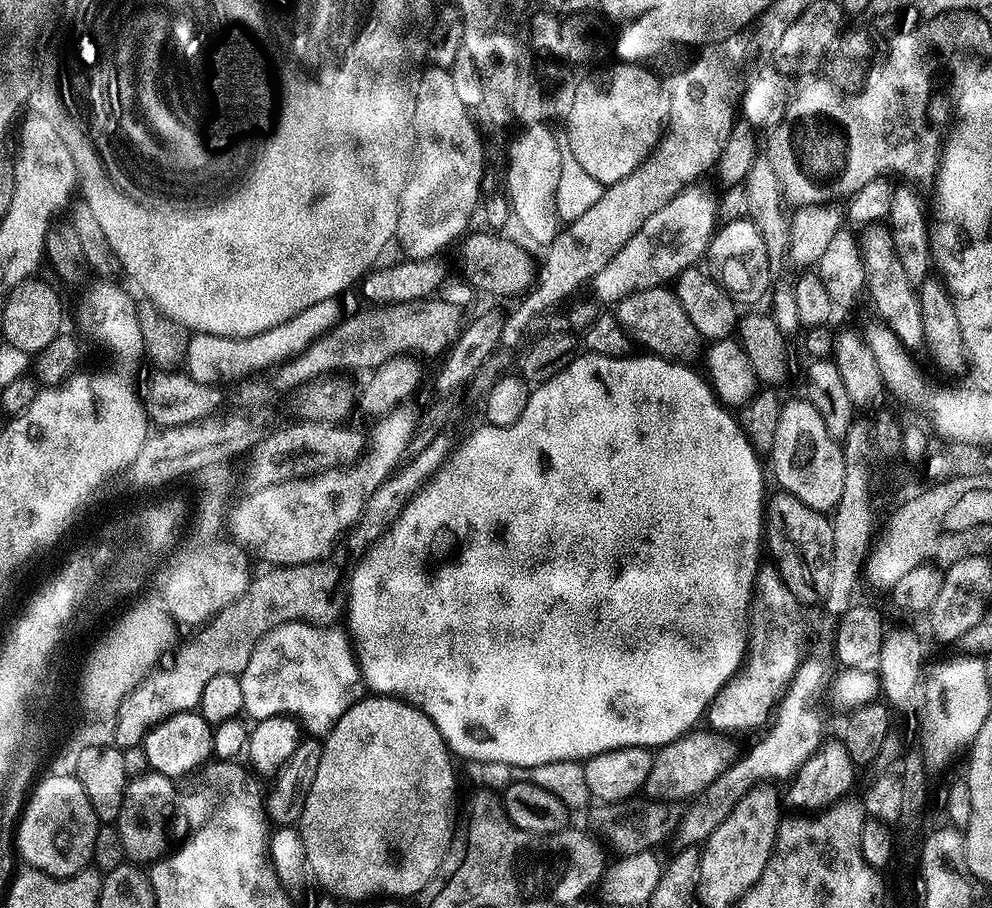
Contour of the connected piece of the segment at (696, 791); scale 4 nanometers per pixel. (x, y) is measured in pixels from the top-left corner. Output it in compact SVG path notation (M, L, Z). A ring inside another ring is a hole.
M693 730L685 736L678 737L674 742L655 749L650 766L650 778L646 778L642 792L649 800L663 800L665 802L688 802L700 795L732 765L737 759L738 751L731 744L727 735L719 731Z

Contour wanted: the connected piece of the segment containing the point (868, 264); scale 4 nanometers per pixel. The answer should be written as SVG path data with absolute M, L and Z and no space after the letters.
M877 222L865 224L859 229L860 258L864 267L864 286L866 296L872 299L881 321L898 330L897 337L904 344L910 342L910 350L916 350L923 345L922 316L918 314L918 298L915 289L908 284L908 279L902 270L901 263L895 254L891 230L887 223Z

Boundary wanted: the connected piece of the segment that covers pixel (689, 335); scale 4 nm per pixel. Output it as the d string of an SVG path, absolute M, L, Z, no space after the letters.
M671 287L638 290L615 305L614 315L629 337L635 343L637 340L644 347L641 349L647 350L653 356L663 356L673 362L692 362L699 352L701 355L702 337L698 334L694 322L690 322L686 310L682 310L682 302L678 302Z

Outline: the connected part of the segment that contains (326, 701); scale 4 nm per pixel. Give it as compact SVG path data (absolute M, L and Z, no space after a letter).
M283 624L267 632L257 642L254 654L250 654L246 670L239 675L244 712L252 715L253 721L265 720L271 716L290 716L298 721L309 737L326 736L338 718L350 706L363 699L366 692L351 639L343 629L338 629L336 626L319 624Z

